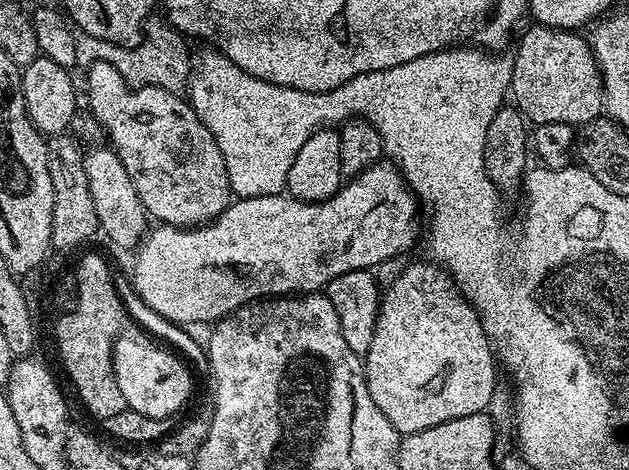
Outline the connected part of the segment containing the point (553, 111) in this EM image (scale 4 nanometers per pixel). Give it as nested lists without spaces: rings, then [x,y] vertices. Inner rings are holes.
[[[533,24],[522,36],[512,59],[510,93],[518,110],[532,125],[567,123],[575,128],[602,115],[604,90],[601,70],[584,35]]]

